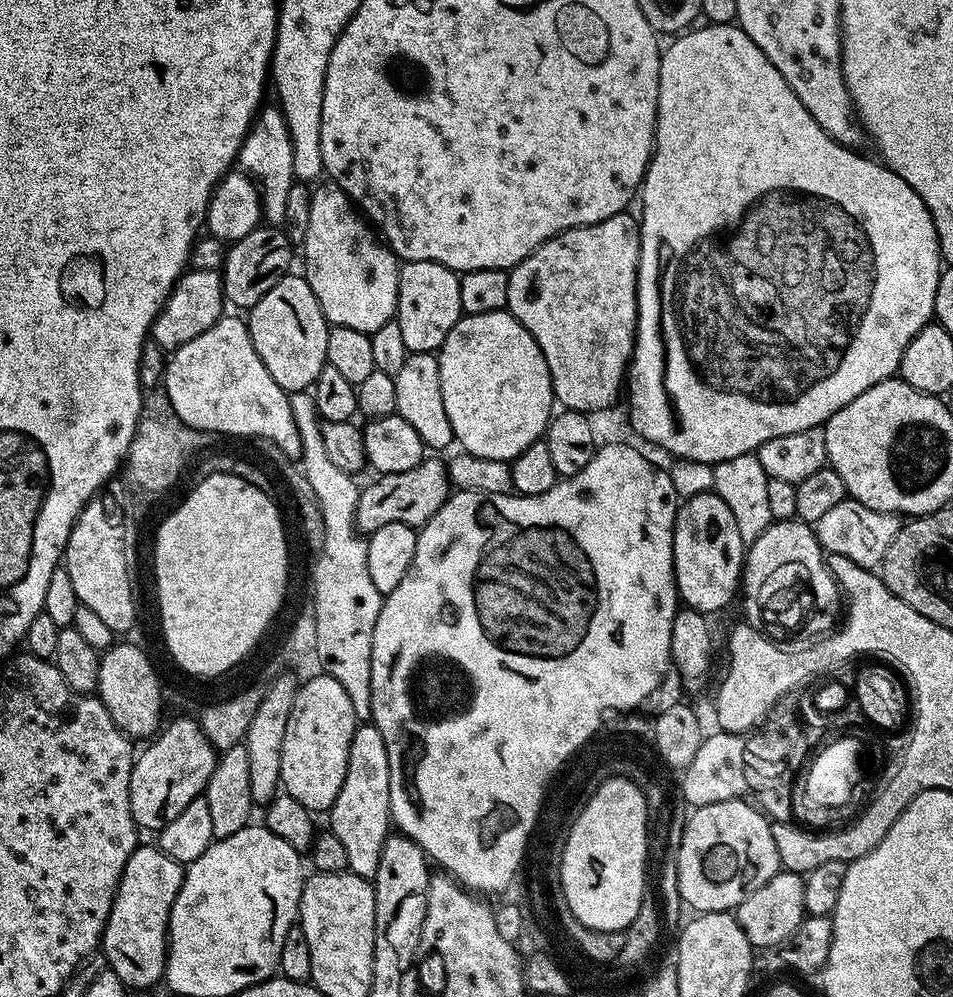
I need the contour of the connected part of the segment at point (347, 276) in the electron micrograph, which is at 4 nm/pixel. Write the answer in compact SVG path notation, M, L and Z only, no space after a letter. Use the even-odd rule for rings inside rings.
M320 182L311 193L310 226L306 226L302 241L302 275L310 282L329 325L371 334L396 315L400 281L397 257L381 243L369 221L338 185Z

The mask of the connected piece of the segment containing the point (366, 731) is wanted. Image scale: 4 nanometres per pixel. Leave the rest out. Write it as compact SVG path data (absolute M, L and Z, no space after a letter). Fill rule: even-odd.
M364 722L357 727L352 735L352 749L348 752L348 773L344 779L342 790L338 794L335 804L330 809L332 824L330 831L346 846L348 859L347 871L365 878L375 877L380 861L380 851L384 848L385 840L389 839L390 805L392 803L392 773L390 771L390 757L386 754L384 739L375 724Z

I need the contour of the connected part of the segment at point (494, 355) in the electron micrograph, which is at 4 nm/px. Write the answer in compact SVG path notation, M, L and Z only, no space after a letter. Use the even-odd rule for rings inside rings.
M511 312L461 315L460 320L446 334L446 342L438 350L442 402L446 402L446 418L450 418L455 443L465 453L478 458L511 462L521 456L531 444L537 443L554 415L552 379L542 358L538 342L512 317Z

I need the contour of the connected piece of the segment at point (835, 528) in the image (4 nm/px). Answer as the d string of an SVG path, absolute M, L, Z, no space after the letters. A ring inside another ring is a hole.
M846 498L838 502L828 513L822 514L814 526L816 540L821 549L833 556L850 558L858 566L869 570L879 569L882 558L894 542L898 530L902 527L902 520L894 512L875 512L870 506L862 506L862 502Z

